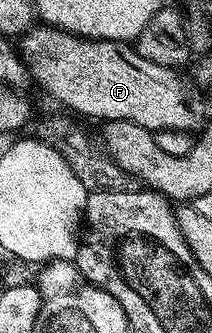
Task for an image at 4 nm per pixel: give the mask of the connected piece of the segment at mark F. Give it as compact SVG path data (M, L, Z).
M32 27L19 38L18 52L30 77L58 104L84 117L97 117L100 123L129 121L153 131L193 128L196 113L175 68L144 59L128 43L79 37L57 27L40 28Z

